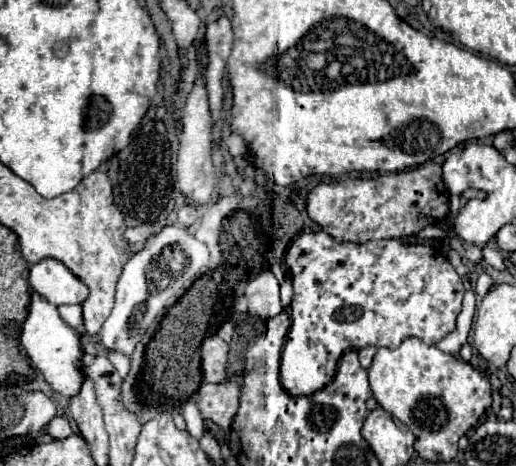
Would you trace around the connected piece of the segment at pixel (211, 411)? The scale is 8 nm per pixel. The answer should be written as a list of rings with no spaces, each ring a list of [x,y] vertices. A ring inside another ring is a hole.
[[[234,378],[226,384],[202,384],[196,392],[196,404],[204,420],[212,420],[218,426],[230,426],[240,396],[242,378]]]

